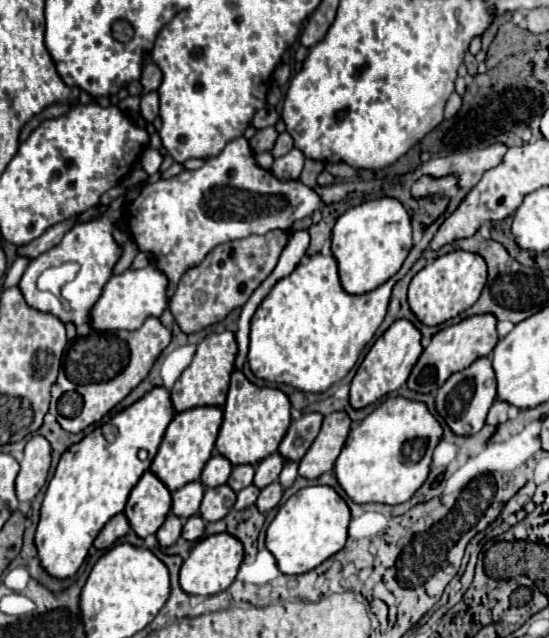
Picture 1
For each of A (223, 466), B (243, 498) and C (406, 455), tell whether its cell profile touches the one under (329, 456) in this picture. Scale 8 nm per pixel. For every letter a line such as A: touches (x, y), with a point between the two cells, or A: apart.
A: apart
B: apart
C: touches (342, 447)

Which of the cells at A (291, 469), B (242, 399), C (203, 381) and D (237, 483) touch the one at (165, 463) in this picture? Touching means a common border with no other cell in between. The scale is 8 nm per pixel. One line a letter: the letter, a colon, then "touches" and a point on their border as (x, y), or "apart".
A: apart
B: touches (219, 430)
C: touches (197, 406)
D: apart

